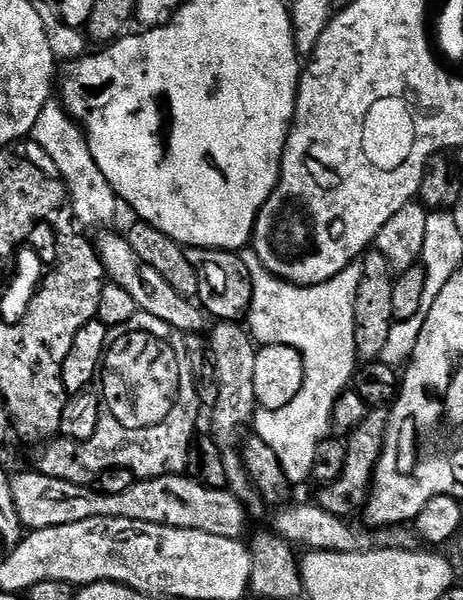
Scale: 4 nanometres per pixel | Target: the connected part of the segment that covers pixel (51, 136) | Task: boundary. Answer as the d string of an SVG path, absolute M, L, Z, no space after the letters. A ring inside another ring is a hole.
M59 100L48 101L46 107L42 107L42 115L38 115L38 123L34 123L30 137L38 143L38 147L42 147L42 151L46 151L46 155L50 155L60 172L60 180L68 189L72 202L73 218L81 226L106 224L116 213L116 192L110 187L106 175L98 171L98 163L94 163L94 155L83 128L68 114Z

